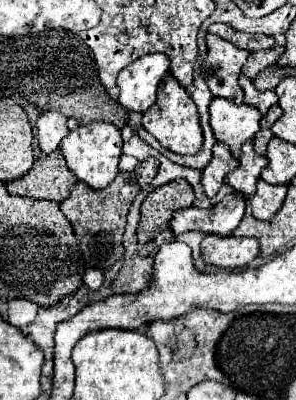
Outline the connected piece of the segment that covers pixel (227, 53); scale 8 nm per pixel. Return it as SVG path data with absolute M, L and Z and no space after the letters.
M211 33L205 35L207 55L203 65L199 67L203 81L209 85L213 97L229 99L237 105L243 103L243 89L237 83L241 67L249 57L249 51L235 47L233 43L215 37Z

